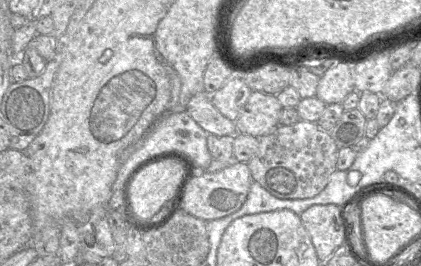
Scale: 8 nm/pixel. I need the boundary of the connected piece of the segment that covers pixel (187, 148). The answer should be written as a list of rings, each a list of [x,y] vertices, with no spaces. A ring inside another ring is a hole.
[[[178,112],[167,115],[167,118],[153,129],[149,129],[142,137],[142,145],[120,167],[116,180],[112,186],[112,192],[120,189],[128,173],[136,166],[146,162],[150,158],[163,154],[175,154],[181,157],[190,166],[193,172],[206,171],[212,156],[207,148],[207,133],[186,112]]]

